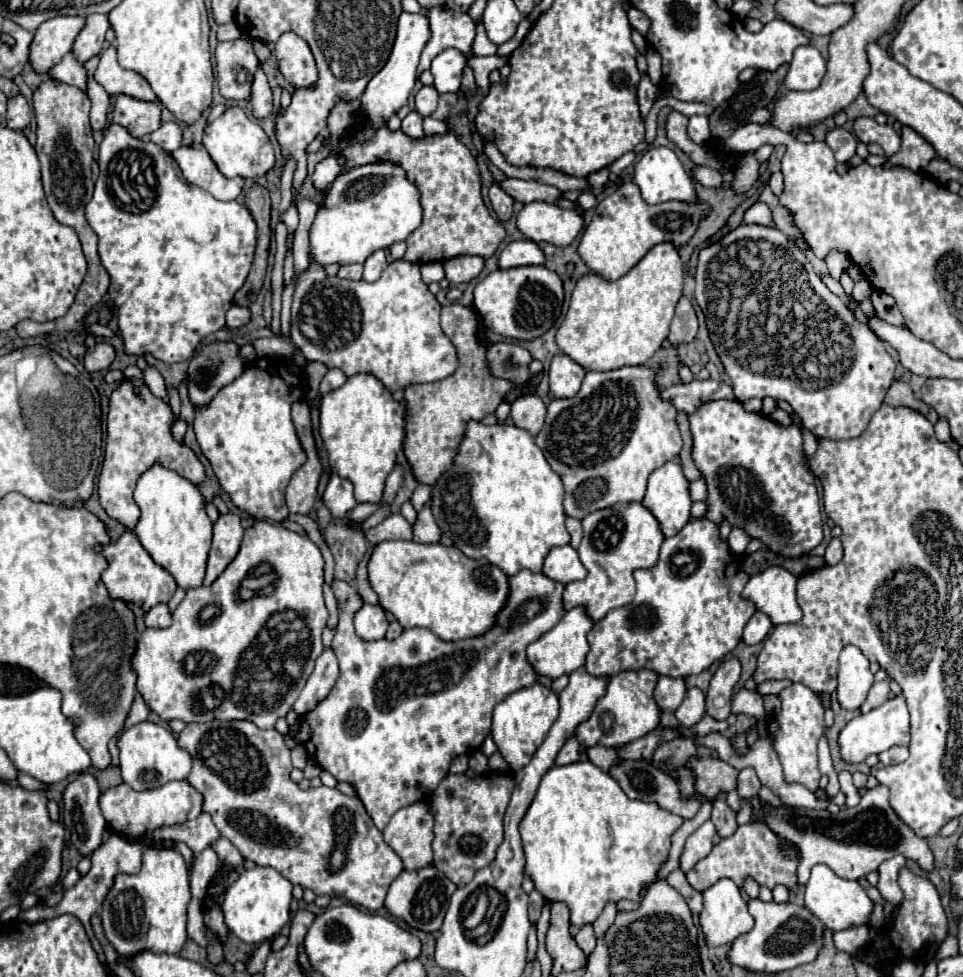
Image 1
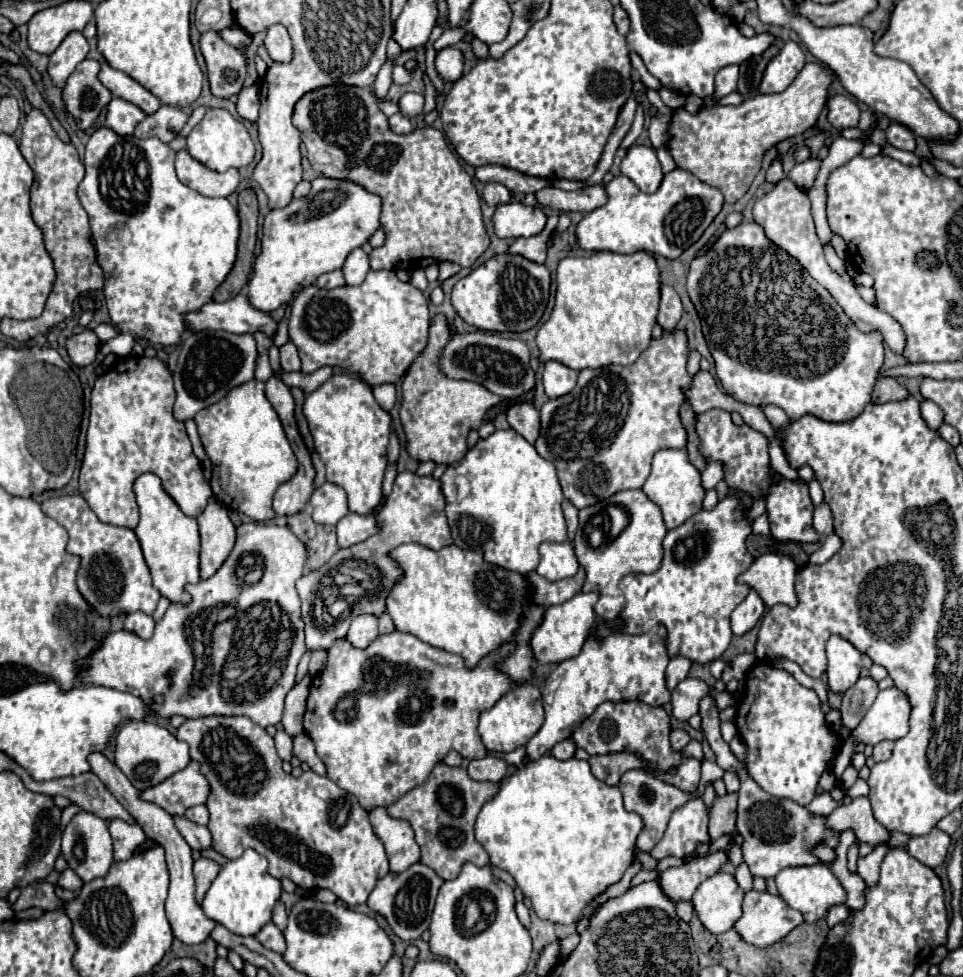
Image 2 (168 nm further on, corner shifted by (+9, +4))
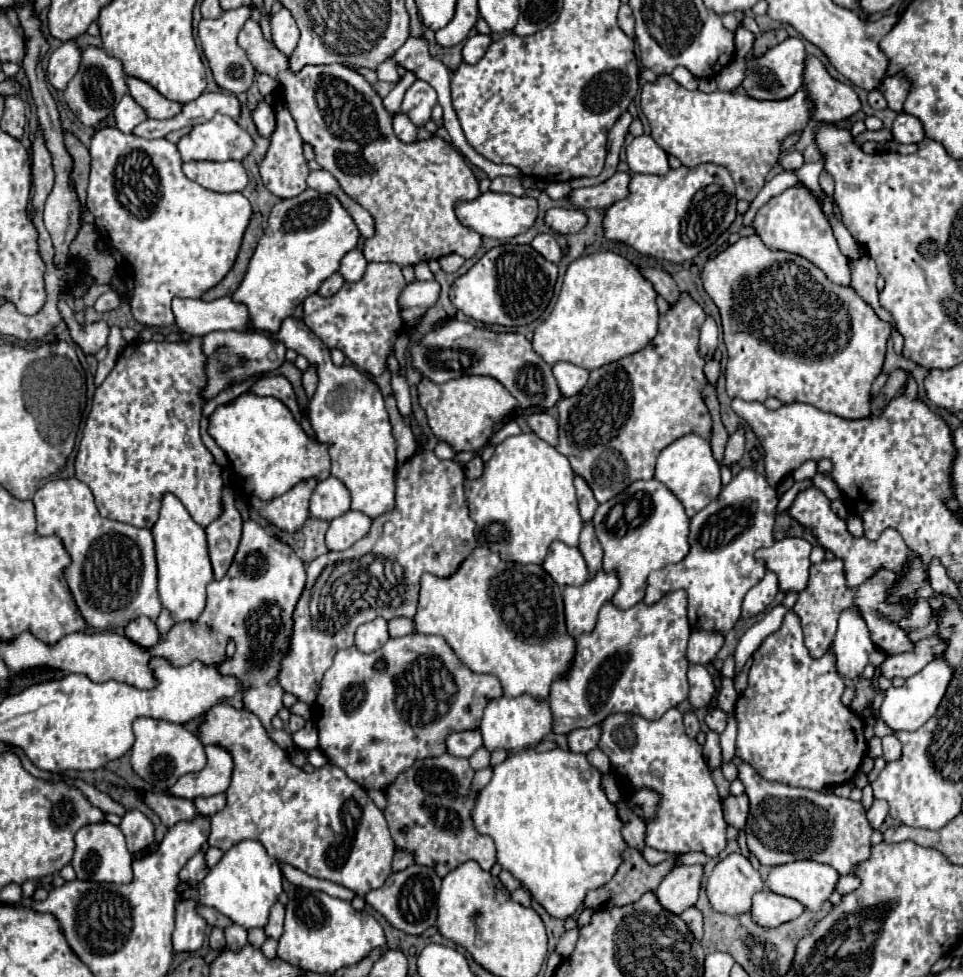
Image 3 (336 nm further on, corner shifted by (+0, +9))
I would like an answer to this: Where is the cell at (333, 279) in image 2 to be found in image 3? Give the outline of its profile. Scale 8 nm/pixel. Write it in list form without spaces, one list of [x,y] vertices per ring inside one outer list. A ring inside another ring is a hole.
[[[334,273],[334,275],[330,275],[322,285],[320,285],[320,289],[318,289],[318,295],[322,295],[322,297],[330,297],[330,295],[334,295],[340,287],[342,287],[342,283],[344,283],[344,279],[342,279],[342,275],[338,275],[338,273]]]

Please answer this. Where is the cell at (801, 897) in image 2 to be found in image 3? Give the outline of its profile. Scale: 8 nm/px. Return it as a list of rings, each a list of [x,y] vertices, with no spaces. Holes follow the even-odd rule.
[[[792,861],[772,867],[766,887],[772,893],[792,897],[806,909],[818,911],[832,895],[838,881],[838,871],[816,861]]]

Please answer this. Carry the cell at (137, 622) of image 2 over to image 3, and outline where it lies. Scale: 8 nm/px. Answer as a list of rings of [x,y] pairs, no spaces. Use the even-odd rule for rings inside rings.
[[[138,617],[138,619],[130,621],[124,635],[142,649],[152,649],[160,639],[156,625],[146,617]]]

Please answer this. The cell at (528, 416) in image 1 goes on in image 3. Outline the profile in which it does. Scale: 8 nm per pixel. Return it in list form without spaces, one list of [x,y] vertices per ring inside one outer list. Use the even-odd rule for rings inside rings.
[[[534,413],[534,415],[528,415],[526,421],[540,439],[544,439],[548,445],[556,447],[556,443],[558,443],[558,423],[556,423],[554,417],[550,417],[548,413]]]

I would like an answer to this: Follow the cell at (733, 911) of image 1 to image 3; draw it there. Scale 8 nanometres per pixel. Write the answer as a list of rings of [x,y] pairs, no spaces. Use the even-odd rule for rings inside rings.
[[[742,853],[720,859],[708,877],[706,893],[716,911],[726,915],[742,915],[752,907],[752,895],[762,891],[760,873]]]

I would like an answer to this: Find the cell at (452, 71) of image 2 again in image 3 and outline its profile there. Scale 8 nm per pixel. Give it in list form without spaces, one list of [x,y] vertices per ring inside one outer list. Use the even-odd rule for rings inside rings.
[[[478,33],[478,35],[470,37],[470,39],[466,41],[464,49],[462,49],[464,61],[466,61],[466,63],[478,63],[478,61],[484,57],[486,49],[490,47],[490,43],[492,43],[492,35],[482,35],[482,33]]]

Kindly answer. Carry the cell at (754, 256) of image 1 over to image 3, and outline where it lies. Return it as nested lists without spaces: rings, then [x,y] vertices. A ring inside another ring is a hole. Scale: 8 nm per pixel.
[[[758,235],[738,239],[710,259],[704,265],[702,283],[722,315],[724,343],[728,347],[726,391],[730,397],[760,403],[768,397],[776,397],[782,403],[800,401],[842,419],[864,419],[870,415],[870,385],[882,371],[892,327],[878,319],[854,287],[832,283],[804,257],[768,249]]]

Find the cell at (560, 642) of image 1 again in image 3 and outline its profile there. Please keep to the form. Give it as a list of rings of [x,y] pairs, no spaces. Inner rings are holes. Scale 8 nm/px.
[[[598,571],[580,587],[564,589],[564,607],[566,607],[566,627],[570,635],[578,637],[586,631],[592,631],[598,621],[600,607],[614,597],[618,591],[616,571]]]

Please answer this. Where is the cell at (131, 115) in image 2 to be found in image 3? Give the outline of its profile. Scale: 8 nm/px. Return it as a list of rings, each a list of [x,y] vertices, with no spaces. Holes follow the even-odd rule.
[[[126,93],[122,97],[122,101],[116,105],[114,109],[114,117],[116,117],[116,127],[122,133],[130,133],[136,125],[140,125],[146,119],[144,109]]]

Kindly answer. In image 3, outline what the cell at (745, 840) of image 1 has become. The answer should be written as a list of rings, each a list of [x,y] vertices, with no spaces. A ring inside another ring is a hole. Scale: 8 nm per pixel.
[[[678,865],[666,879],[660,883],[660,887],[654,891],[658,903],[674,913],[680,915],[684,909],[692,907],[698,899],[700,891],[700,881],[702,881],[702,865]]]

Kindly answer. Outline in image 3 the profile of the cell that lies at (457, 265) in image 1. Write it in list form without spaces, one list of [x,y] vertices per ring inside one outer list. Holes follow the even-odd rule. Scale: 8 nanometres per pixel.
[[[450,253],[450,255],[440,257],[438,263],[440,263],[440,269],[442,269],[442,271],[446,271],[446,273],[456,273],[456,271],[460,269],[460,265],[464,263],[464,259],[462,259],[460,255],[456,255],[456,253]]]

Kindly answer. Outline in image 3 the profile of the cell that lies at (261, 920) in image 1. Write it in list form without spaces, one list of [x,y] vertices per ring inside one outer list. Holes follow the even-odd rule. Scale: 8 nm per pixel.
[[[240,841],[228,851],[224,851],[222,859],[208,871],[198,891],[198,899],[202,905],[218,909],[222,915],[242,925],[244,929],[252,929],[266,925],[268,911],[280,893],[282,893],[282,873],[278,861],[266,853],[262,843]]]

